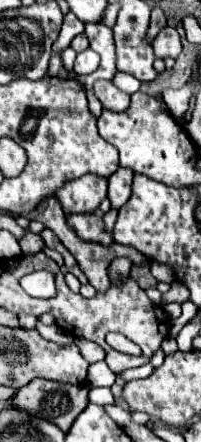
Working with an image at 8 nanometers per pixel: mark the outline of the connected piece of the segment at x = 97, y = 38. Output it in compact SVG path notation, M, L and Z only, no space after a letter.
M87 22L83 34L89 38L89 48L101 56L101 66L93 74L77 77L82 86L85 86L86 90L90 90L95 80L99 80L99 78L111 80L113 78L113 74L117 70L115 68L115 46L113 46L113 32L103 24Z

